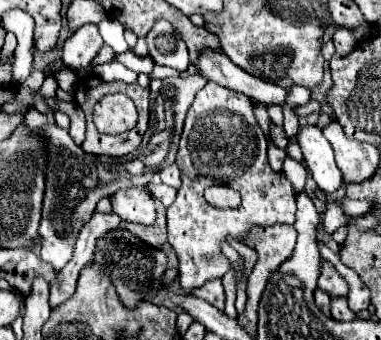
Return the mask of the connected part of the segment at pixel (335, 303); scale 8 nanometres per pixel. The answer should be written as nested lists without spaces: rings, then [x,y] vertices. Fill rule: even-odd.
[[[331,296],[331,316],[343,322],[355,318],[355,314],[347,306],[347,296]]]

